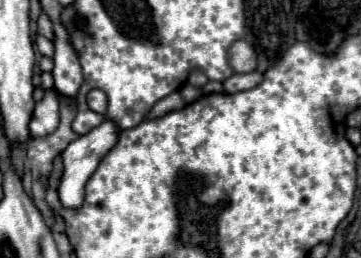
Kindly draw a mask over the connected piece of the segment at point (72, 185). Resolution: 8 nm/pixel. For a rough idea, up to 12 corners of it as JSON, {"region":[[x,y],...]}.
{"region":[[105,118],[63,150],[59,200],[79,208],[85,184],[117,144],[119,128]]}

